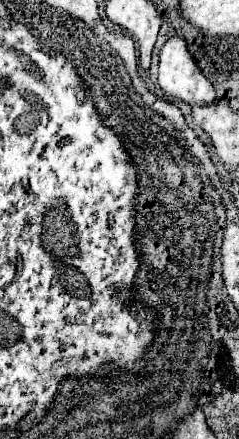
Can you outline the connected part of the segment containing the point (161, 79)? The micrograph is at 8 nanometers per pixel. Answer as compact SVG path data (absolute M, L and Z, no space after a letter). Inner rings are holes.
M170 37L160 53L158 85L170 99L184 101L188 105L210 105L216 101L212 83L202 75L194 57L186 49L186 39Z

